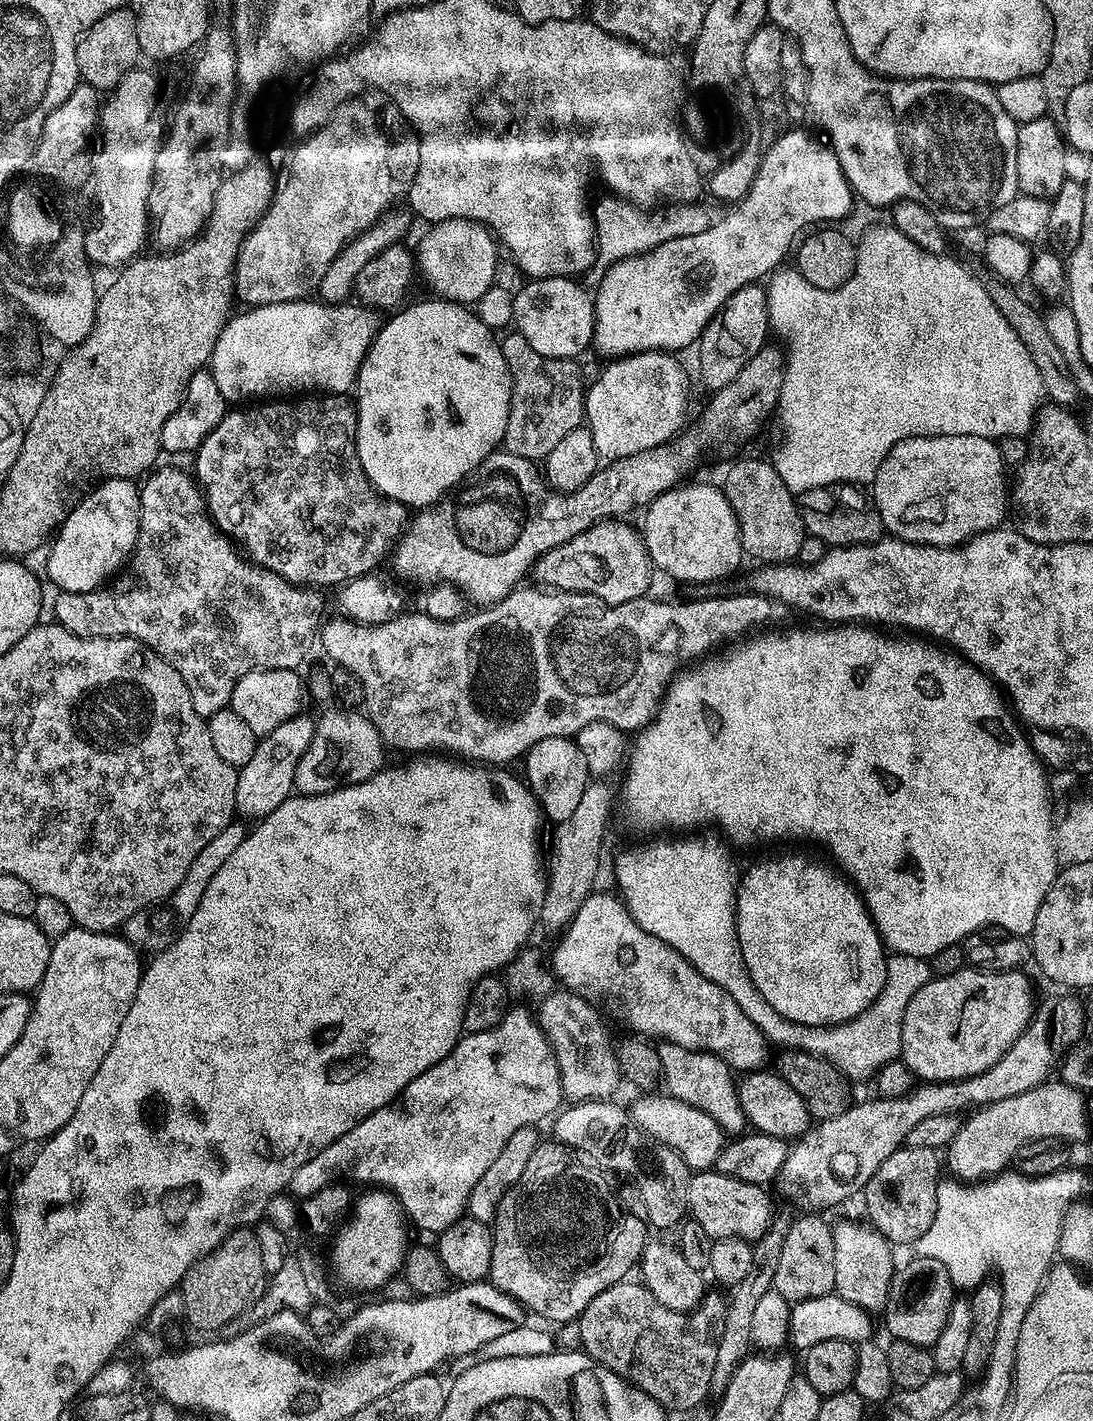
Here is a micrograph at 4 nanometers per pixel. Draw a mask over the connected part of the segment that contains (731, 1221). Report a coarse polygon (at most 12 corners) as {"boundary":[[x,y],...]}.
{"boundary":[[715,1170],[688,1178],[687,1215],[713,1241],[757,1242],[767,1187]]}

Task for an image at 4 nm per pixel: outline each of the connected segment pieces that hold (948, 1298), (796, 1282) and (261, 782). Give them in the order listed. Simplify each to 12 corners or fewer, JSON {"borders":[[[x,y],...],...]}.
{"borders":[[[942,1262],[893,1271],[882,1319],[892,1340],[931,1349],[954,1289]],[[820,1214],[784,1228],[772,1286],[792,1304],[833,1295],[834,1240]],[[318,724],[270,730],[236,774],[237,817],[259,822],[293,795]]]}

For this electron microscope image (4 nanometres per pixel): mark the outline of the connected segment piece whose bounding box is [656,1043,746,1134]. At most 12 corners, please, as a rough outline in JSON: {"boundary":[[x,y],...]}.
{"boundary":[[656,1048],[667,1095],[721,1133],[746,1121],[734,1073],[708,1052]]}

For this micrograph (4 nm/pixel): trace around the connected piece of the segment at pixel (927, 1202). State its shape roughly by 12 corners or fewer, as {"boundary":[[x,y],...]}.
{"boundary":[[902,1146],[866,1182],[867,1223],[893,1246],[930,1230],[942,1160]]}

